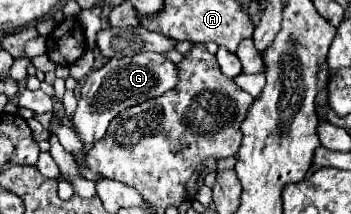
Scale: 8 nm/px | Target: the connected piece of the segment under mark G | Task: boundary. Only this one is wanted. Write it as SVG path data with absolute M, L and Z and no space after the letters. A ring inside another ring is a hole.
M139 54L137 58L111 58L103 68L91 72L81 84L81 100L77 112L73 114L73 126L77 128L77 136L83 144L93 144L107 132L109 122L123 110L145 102L149 98L159 98L163 92L173 90L179 84L179 68L163 54L151 54L145 58ZM109 100L109 102L101 102ZM131 100L131 102L127 102Z

